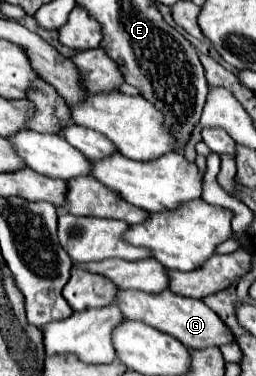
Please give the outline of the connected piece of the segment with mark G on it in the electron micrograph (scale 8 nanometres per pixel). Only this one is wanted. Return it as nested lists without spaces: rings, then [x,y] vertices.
[[[119,289],[115,295],[115,305],[121,309],[123,317],[143,321],[167,335],[179,339],[185,347],[191,349],[205,349],[205,347],[221,347],[225,343],[233,343],[231,331],[219,321],[219,317],[201,301],[201,299],[187,299],[181,295],[171,293],[169,289],[161,293],[145,293],[137,289]]]

